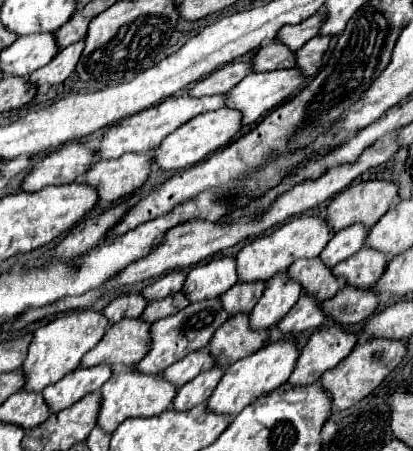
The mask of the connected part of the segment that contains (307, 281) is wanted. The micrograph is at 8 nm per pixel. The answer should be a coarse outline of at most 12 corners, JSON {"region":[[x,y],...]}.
{"region":[[320,258],[296,260],[288,268],[304,292],[332,298],[346,280],[338,280]]}

